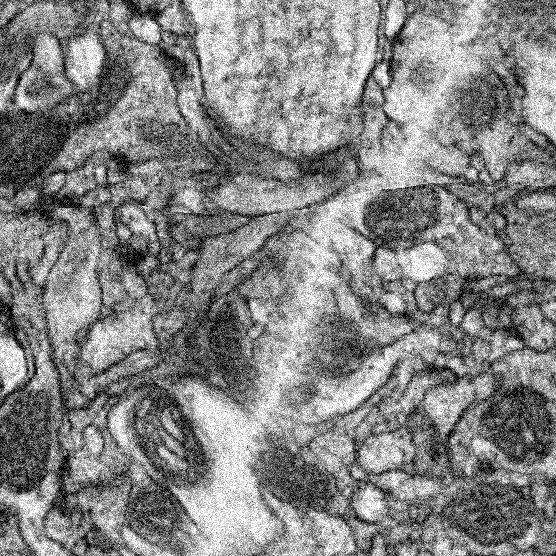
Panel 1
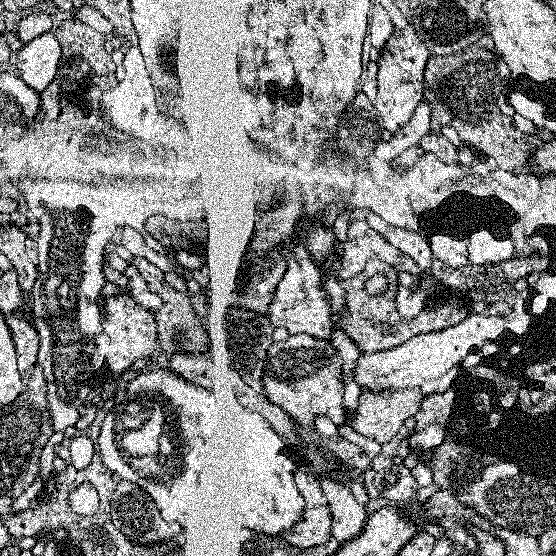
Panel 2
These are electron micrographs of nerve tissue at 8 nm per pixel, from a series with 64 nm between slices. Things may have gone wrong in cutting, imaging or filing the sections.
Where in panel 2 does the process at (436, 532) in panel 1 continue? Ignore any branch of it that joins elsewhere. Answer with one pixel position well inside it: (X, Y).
(492, 554)

